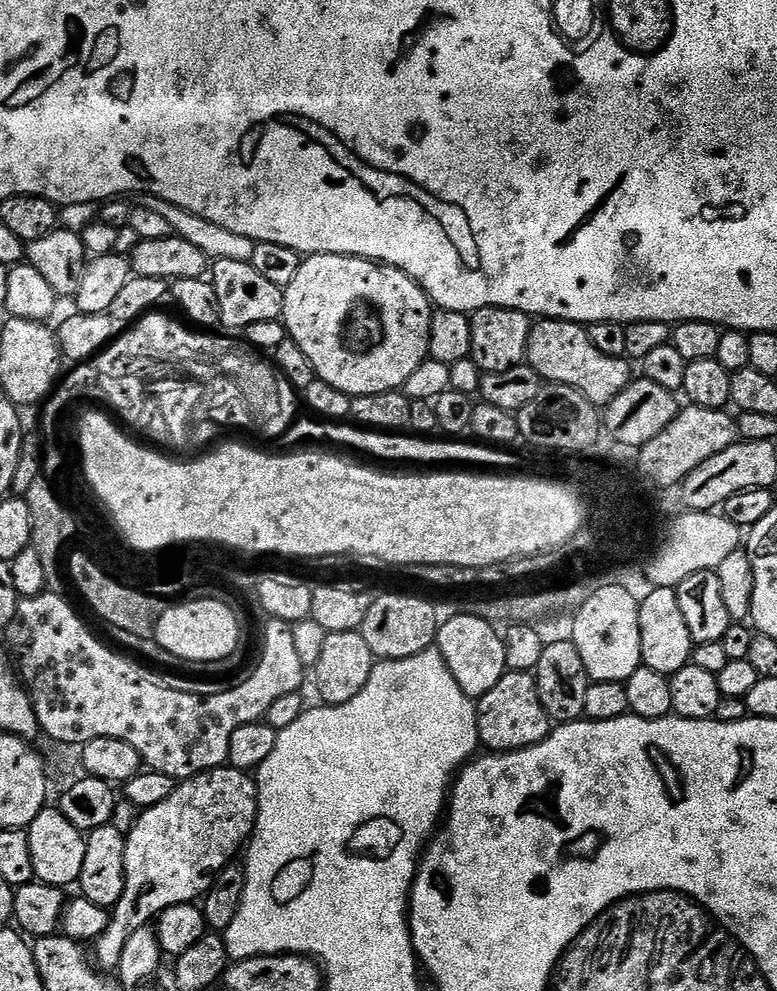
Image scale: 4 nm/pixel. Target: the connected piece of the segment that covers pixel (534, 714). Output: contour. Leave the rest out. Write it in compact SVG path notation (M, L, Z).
M510 672L490 690L490 694L475 701L476 725L480 735L480 744L489 753L513 752L534 746L548 737L553 721L548 719L546 710L542 710L542 698L538 698L538 686L532 672Z

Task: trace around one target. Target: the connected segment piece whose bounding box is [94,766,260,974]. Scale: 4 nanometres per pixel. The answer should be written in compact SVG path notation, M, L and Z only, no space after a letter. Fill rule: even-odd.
M231 766L212 768L189 780L179 781L164 802L143 809L126 833L126 886L122 890L122 898L118 898L110 910L106 930L94 941L95 967L108 974L115 973L120 967L122 950L130 934L149 927L170 906L191 904L207 896L220 871L229 867L235 861L232 859L236 851L240 847L241 851L249 843L259 813L255 779Z

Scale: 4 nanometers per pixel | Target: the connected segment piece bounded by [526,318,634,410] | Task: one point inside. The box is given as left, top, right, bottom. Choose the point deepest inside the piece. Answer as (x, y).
(560, 352)

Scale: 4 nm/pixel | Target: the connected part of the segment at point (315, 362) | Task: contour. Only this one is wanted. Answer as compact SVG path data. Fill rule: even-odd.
M318 254L317 256L305 255L298 266L298 274L290 281L290 286L284 288L284 315L282 323L287 339L298 342L302 346L302 354L310 358L310 366L314 366L316 378L322 382L330 382L334 390L342 390L347 396L365 396L366 394L382 394L403 389L406 378L422 366L424 360L429 359L428 347L430 346L430 318L434 305L427 294L402 270L389 264L378 264L375 260L363 260L361 256L343 256L342 254Z

